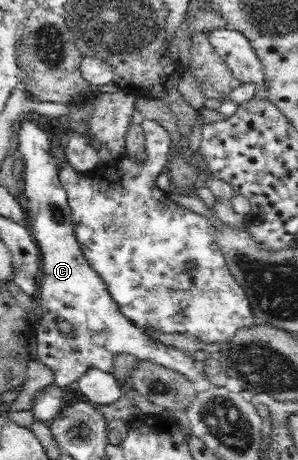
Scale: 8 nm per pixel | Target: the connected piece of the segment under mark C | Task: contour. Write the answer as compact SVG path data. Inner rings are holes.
M24 112L24 119L21 121L20 132L18 132L16 154L23 158L25 166L23 170L24 183L21 183L23 196L25 196L24 205L27 215L32 219L30 224L34 230L33 236L39 246L41 259L42 278L40 278L37 294L39 319L35 327L38 345L37 360L51 368L54 372L55 384L62 388L78 381L92 368L113 373L113 360L119 354L131 354L138 361L154 362L184 375L190 382L206 379L207 375L204 371L196 368L195 359L190 353L153 340L119 311L118 305L106 288L104 279L91 267L79 247L71 221L70 207L67 203L67 192L59 179L58 159L52 155L52 140L48 138L48 134L44 130L40 130L38 124L26 119L30 113L32 112ZM56 317L64 318L72 324L75 331L72 338L64 337L64 334L58 331L58 327L55 325Z

